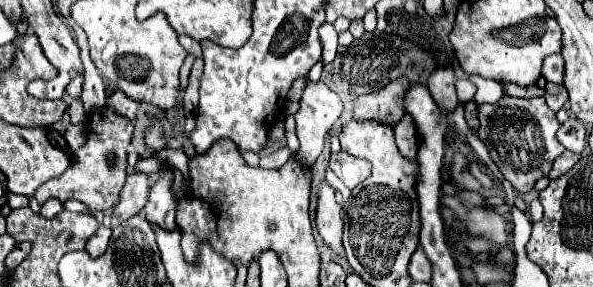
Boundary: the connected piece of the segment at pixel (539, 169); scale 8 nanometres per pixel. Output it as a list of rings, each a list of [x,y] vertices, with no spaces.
[[[502,97],[498,103],[484,103],[480,111],[480,129],[478,137],[490,151],[492,161],[498,165],[502,175],[512,183],[518,193],[528,193],[534,189],[536,181],[548,177],[550,167],[564,147],[556,141],[556,131],[560,127],[556,113],[548,109],[544,97],[534,99],[516,99]]]

